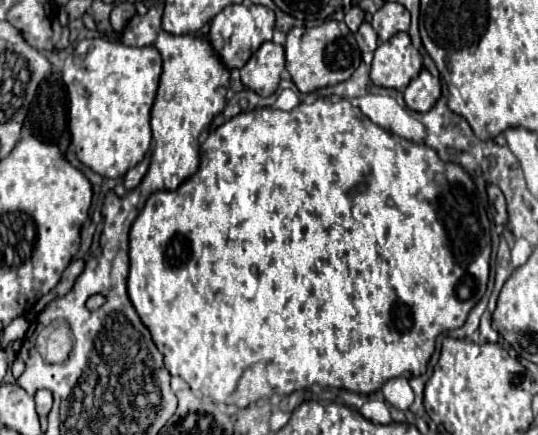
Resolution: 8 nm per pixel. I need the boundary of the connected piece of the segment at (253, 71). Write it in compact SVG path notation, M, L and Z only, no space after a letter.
M264 42L252 58L240 68L242 84L258 96L272 96L284 71L284 48L274 42Z

